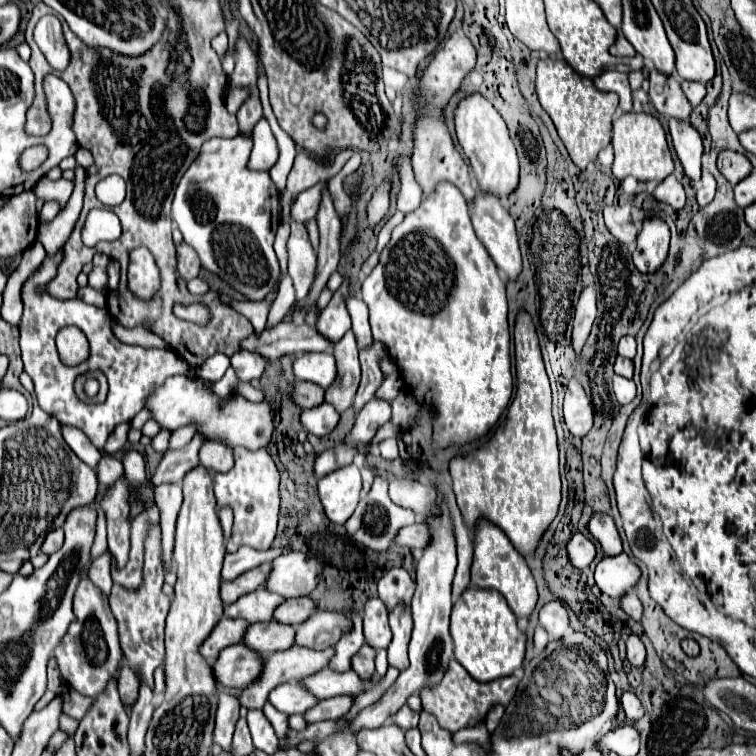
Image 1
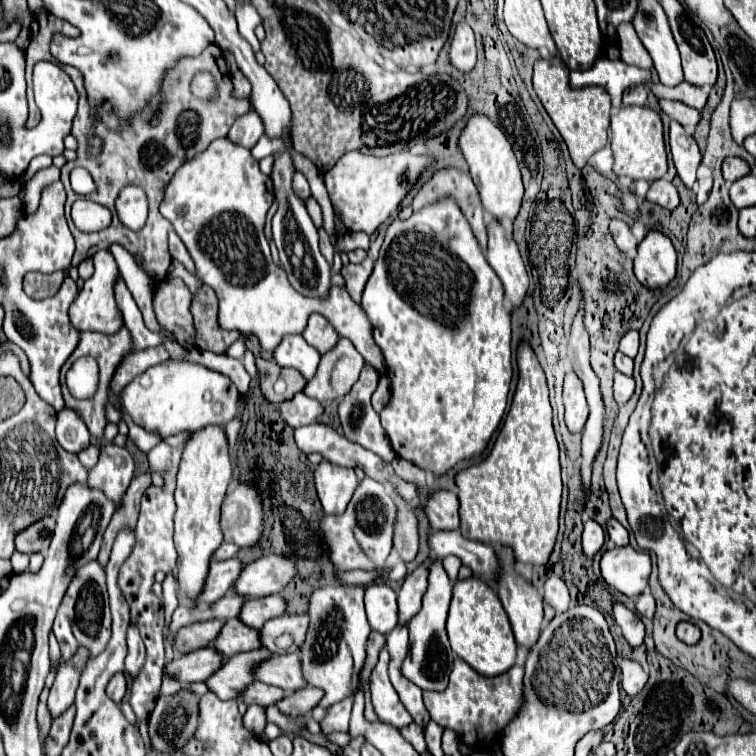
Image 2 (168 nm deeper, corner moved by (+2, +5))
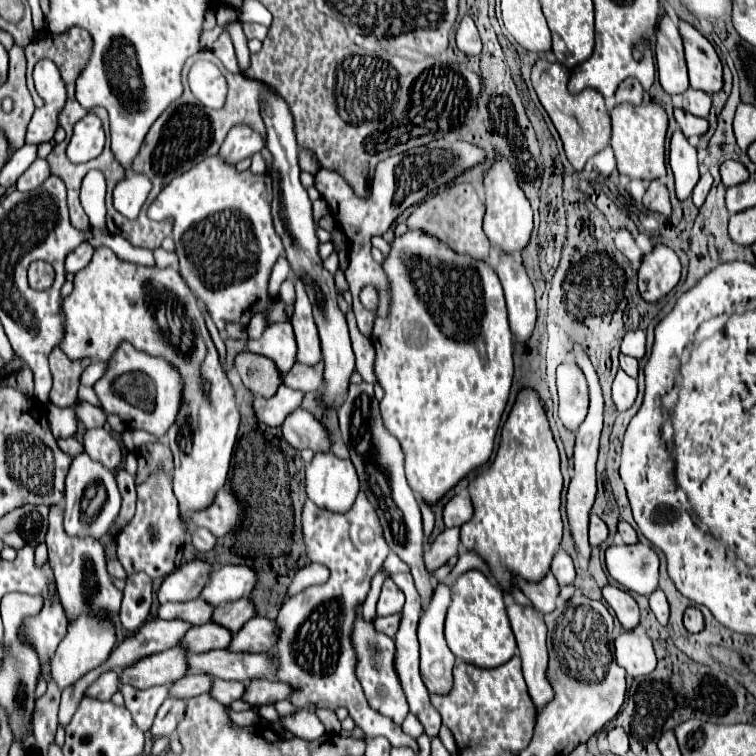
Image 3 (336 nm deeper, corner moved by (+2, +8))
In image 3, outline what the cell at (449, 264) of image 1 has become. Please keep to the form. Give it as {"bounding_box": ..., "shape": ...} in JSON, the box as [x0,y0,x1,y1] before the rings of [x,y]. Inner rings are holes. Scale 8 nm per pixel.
{"bounding_box":[372,234,512,506],"shape":[[[404,234],[402,238],[396,238],[390,250],[390,256],[384,260],[384,270],[390,278],[392,286],[392,306],[388,318],[376,318],[374,320],[374,332],[372,332],[372,344],[376,348],[376,360],[374,360],[374,374],[376,382],[384,388],[384,398],[380,402],[382,418],[386,422],[386,428],[402,442],[402,448],[406,452],[406,478],[414,494],[424,500],[426,504],[434,506],[440,498],[446,496],[450,488],[454,488],[464,476],[468,476],[472,470],[484,466],[490,460],[492,448],[494,448],[494,436],[500,426],[502,412],[508,402],[510,384],[512,384],[512,334],[508,328],[508,314],[506,314],[506,302],[504,292],[500,288],[500,280],[496,272],[486,264],[478,260],[470,260],[464,254],[454,254],[448,246],[442,246],[434,236],[428,234]]]}

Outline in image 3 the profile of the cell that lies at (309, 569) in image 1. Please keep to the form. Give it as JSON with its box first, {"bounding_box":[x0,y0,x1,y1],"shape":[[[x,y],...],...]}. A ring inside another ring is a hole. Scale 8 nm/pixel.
{"bounding_box":[200,564,254,606],"shape":[[[226,564],[222,568],[212,568],[210,580],[200,592],[210,606],[218,606],[224,602],[238,600],[254,588],[254,570],[246,570],[246,566]]]}

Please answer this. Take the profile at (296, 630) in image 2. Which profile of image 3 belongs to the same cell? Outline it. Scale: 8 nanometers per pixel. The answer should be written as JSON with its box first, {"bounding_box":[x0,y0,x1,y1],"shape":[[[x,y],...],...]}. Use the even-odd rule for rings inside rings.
{"bounding_box":[226,618,278,652],"shape":[[[250,618],[240,632],[232,634],[226,650],[230,652],[270,652],[278,640],[278,630],[268,618]]]}

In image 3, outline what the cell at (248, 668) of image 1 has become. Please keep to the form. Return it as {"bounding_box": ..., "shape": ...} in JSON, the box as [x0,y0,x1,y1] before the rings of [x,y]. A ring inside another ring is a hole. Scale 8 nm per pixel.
{"bounding_box":[118,646,186,690],"shape":[[[174,646],[148,658],[142,658],[132,666],[126,666],[118,680],[120,684],[130,684],[138,690],[146,690],[158,684],[170,686],[184,674],[186,674],[186,650]]]}

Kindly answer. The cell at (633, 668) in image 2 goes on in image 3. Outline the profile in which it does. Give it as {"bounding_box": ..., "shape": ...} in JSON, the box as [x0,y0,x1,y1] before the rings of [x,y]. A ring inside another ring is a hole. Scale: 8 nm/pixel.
{"bounding_box":[614,626,656,676],"shape":[[[638,626],[634,630],[626,630],[614,638],[614,660],[626,668],[630,676],[644,676],[656,668],[656,654],[652,648],[652,640],[646,632],[640,632]]]}

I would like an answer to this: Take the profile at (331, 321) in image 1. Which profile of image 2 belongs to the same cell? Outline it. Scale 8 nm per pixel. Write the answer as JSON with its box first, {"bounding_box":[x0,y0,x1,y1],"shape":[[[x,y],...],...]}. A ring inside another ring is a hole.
{"bounding_box":[302,313,340,355],"shape":[[[318,313],[310,315],[308,325],[306,325],[306,329],[304,329],[302,335],[304,335],[304,339],[306,339],[310,345],[314,345],[322,355],[324,355],[326,351],[330,351],[330,349],[336,345],[336,341],[340,339],[340,335],[338,335],[338,331],[334,329],[334,325],[332,325],[326,317],[322,317],[322,315],[318,315]]]}

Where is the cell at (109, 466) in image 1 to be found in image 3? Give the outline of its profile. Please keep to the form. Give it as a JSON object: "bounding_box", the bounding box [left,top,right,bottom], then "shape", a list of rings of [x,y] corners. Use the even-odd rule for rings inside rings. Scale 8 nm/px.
{"bounding_box":[56,438,84,456],"shape":[[[56,438],[56,444],[58,444],[58,448],[60,448],[62,452],[66,452],[66,454],[70,454],[70,456],[80,454],[80,452],[84,450],[82,444],[80,444],[76,438]]]}

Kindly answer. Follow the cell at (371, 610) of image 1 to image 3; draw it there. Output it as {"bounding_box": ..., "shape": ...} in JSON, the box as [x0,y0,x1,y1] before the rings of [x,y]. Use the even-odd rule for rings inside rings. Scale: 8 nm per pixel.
{"bounding_box":[378,578,404,616],"shape":[[[386,578],[382,592],[380,592],[380,600],[378,600],[378,616],[398,614],[398,612],[402,612],[402,606],[404,606],[402,590],[398,590],[398,586],[392,582],[392,578]]]}

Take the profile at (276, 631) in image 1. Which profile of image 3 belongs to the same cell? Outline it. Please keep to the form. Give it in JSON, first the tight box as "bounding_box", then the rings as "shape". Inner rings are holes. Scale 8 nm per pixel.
{"bounding_box":[180,622,230,652],"shape":[[[208,622],[206,626],[194,626],[192,630],[188,630],[180,646],[188,652],[206,652],[226,648],[226,642],[230,642],[230,632],[224,630],[224,626]]]}

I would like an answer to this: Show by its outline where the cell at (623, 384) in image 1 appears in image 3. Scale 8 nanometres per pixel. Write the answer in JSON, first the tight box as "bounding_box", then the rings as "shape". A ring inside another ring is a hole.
{"bounding_box":[612,370,638,412],"shape":[[[618,370],[614,384],[612,384],[612,398],[614,398],[616,410],[618,412],[628,410],[634,404],[636,394],[638,394],[638,382],[630,378],[624,370]]]}

